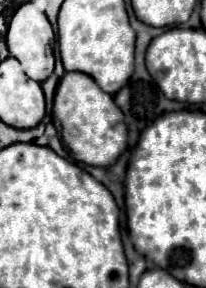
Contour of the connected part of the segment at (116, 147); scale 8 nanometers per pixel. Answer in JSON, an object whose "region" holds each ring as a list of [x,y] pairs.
{"region":[[[67,72],[55,90],[55,118],[61,122],[61,140],[77,162],[91,166],[111,166],[127,148],[127,126],[123,112],[111,94],[105,94],[91,76],[83,72]]]}

